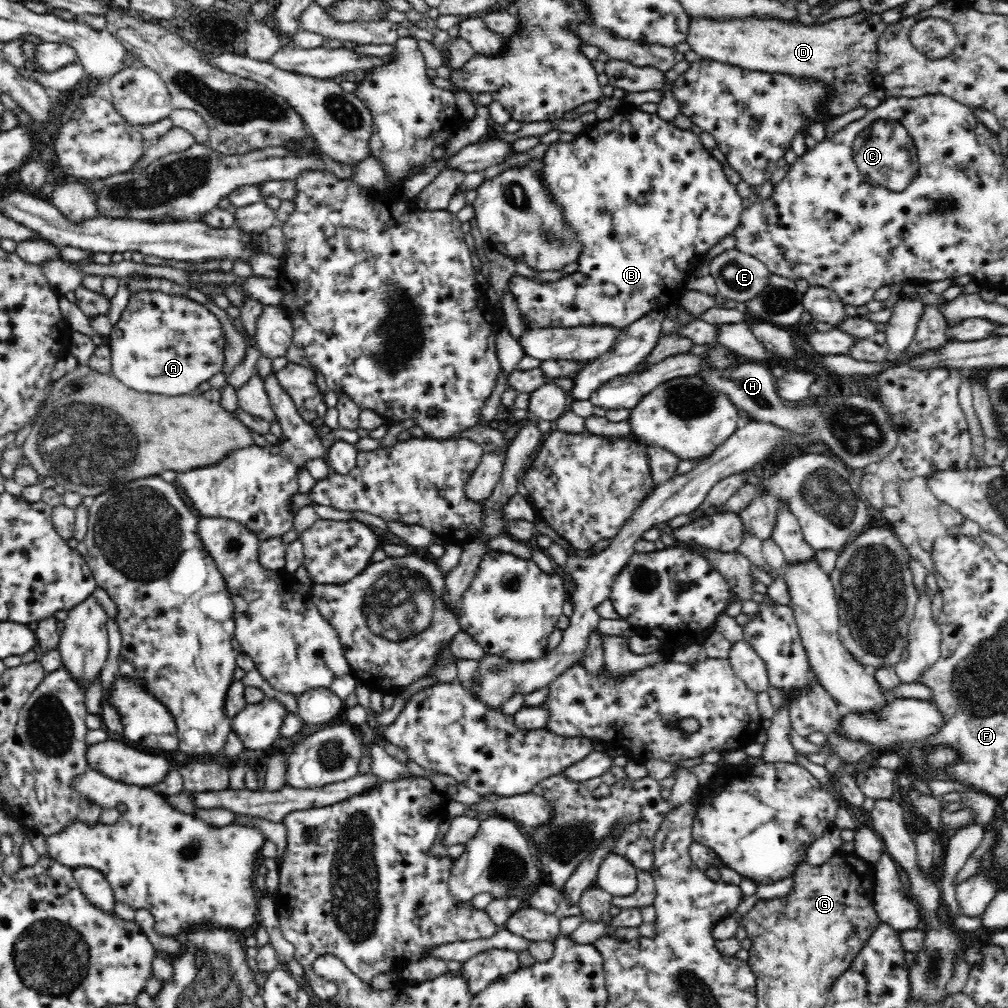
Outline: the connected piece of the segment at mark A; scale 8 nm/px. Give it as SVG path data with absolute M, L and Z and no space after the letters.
M138 292L131 296L109 340L111 373L134 391L188 395L216 372L222 372L225 337L220 321L191 299L162 292Z

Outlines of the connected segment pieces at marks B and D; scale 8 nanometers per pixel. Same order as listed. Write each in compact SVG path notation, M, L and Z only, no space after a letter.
M634 108L630 113L616 112L608 120L596 120L593 124L584 126L583 131L575 135L572 142L558 141L552 143L543 156L543 185L549 189L551 197L557 202L564 211L566 222L577 228L579 239L584 245L584 250L577 260L578 272L562 278L552 284L534 284L529 278L514 275L509 287L518 301L521 317L525 318L525 327L563 327L563 328L588 328L588 326L608 326L624 330L630 324L640 318L647 316L650 312L666 310L668 307L674 308L687 294L688 282L693 279L695 274L695 259L718 244L722 238L732 235L734 229L739 226L740 215L744 210L742 197L736 192L735 184L728 181L727 176L722 171L721 160L718 154L708 151L702 145L700 137L690 129L680 129L672 123L660 119L656 113L644 113L638 108Z
M861 10L860 12L832 19L821 24L805 25L798 20L787 18L760 18L759 16L738 16L738 18L712 18L711 16L689 16L688 34L684 42L702 58L716 60L748 71L781 73L790 76L813 76L833 88L833 99L825 106L831 116L840 116L856 106L876 108L888 93L879 74L878 39L887 29L880 12Z

